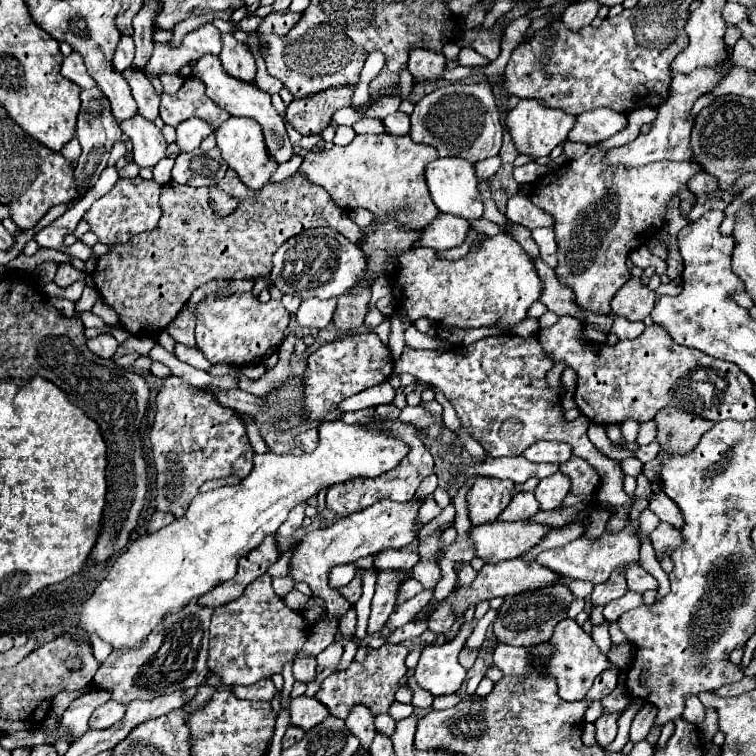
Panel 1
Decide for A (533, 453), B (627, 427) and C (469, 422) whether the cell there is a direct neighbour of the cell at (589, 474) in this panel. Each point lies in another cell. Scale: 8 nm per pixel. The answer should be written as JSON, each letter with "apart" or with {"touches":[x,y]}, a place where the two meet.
{"A":{"touches":[566,460]},"B":"apart","C":{"touches":[594,469]}}

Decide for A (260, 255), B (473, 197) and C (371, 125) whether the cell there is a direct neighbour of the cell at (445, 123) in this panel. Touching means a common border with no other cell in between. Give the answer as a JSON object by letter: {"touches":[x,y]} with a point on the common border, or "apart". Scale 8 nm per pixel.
{"A":"apart","B":{"touches":[458,157]},"C":"apart"}

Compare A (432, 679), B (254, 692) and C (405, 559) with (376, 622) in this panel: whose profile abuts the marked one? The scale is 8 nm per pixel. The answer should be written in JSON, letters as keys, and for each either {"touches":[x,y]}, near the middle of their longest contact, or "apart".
{"A":"apart","B":"apart","C":{"touches":[390,568]}}

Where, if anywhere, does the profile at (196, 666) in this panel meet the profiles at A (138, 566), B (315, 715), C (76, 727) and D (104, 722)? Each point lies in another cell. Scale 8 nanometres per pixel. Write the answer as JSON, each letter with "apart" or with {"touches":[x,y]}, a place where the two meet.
{"A":{"touches":[156,625]},"B":"apart","C":{"touches":[103,689]},"D":{"touches":[118,701]}}

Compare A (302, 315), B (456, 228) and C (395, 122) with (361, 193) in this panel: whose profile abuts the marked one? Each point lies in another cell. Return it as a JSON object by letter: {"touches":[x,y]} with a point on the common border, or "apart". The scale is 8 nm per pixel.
{"A":"apart","B":{"touches":[430,222]},"C":{"touches":[394,135]}}

